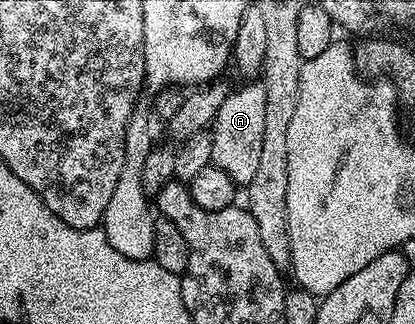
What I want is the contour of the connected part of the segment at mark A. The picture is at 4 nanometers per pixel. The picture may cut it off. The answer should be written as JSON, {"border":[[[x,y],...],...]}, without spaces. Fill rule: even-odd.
{"border":[[[244,82],[240,89],[229,91],[218,109],[211,129],[212,164],[224,170],[238,186],[247,186],[258,171],[262,155],[262,134],[266,134],[266,90],[263,83]]]}

